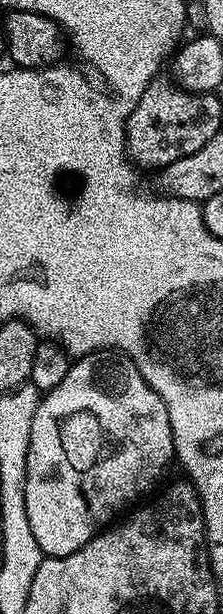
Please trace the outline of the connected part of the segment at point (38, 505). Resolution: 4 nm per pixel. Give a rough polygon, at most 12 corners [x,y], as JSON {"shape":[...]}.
{"shape":[[127,358],[43,392],[26,517],[82,549],[173,466],[162,397]]}

